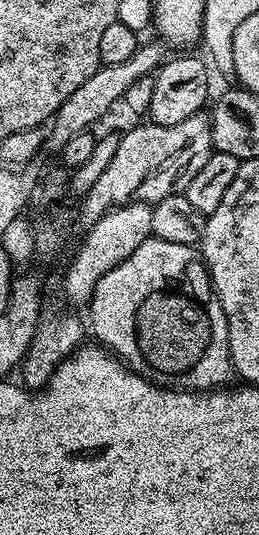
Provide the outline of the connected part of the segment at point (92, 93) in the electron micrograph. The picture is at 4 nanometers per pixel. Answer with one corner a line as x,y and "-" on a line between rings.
159,42
156,43
148,43
145,47
144,44
137,46
134,57
129,57
125,63
102,65
96,70
94,77
90,77
90,81
78,85
78,89
74,89
74,93
70,93
70,97
66,97
64,104
52,116
50,126
47,128
47,130
49,129
48,135
46,131
42,139
43,150
58,153
62,149
62,145
66,145
66,141
70,141
70,137
74,137
74,133
89,130
93,126
91,123
98,122
115,103
119,104
124,98
126,89
130,89
130,85
134,85
134,81
138,81
138,77
152,75
166,59
165,48

